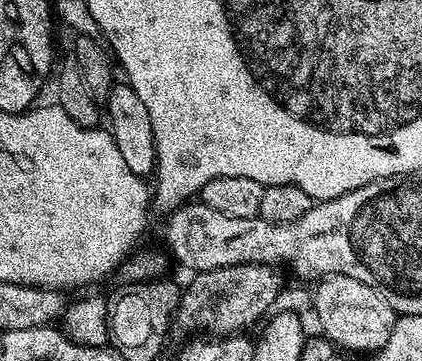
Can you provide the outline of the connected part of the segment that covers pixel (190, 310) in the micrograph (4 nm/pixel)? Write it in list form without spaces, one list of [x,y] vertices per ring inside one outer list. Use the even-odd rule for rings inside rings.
[[[240,262],[194,273],[189,287],[186,285],[181,291],[175,315],[176,329],[204,332],[209,336],[248,331],[252,322],[260,323],[277,306],[277,298],[283,289],[281,274],[278,267],[258,262]]]

